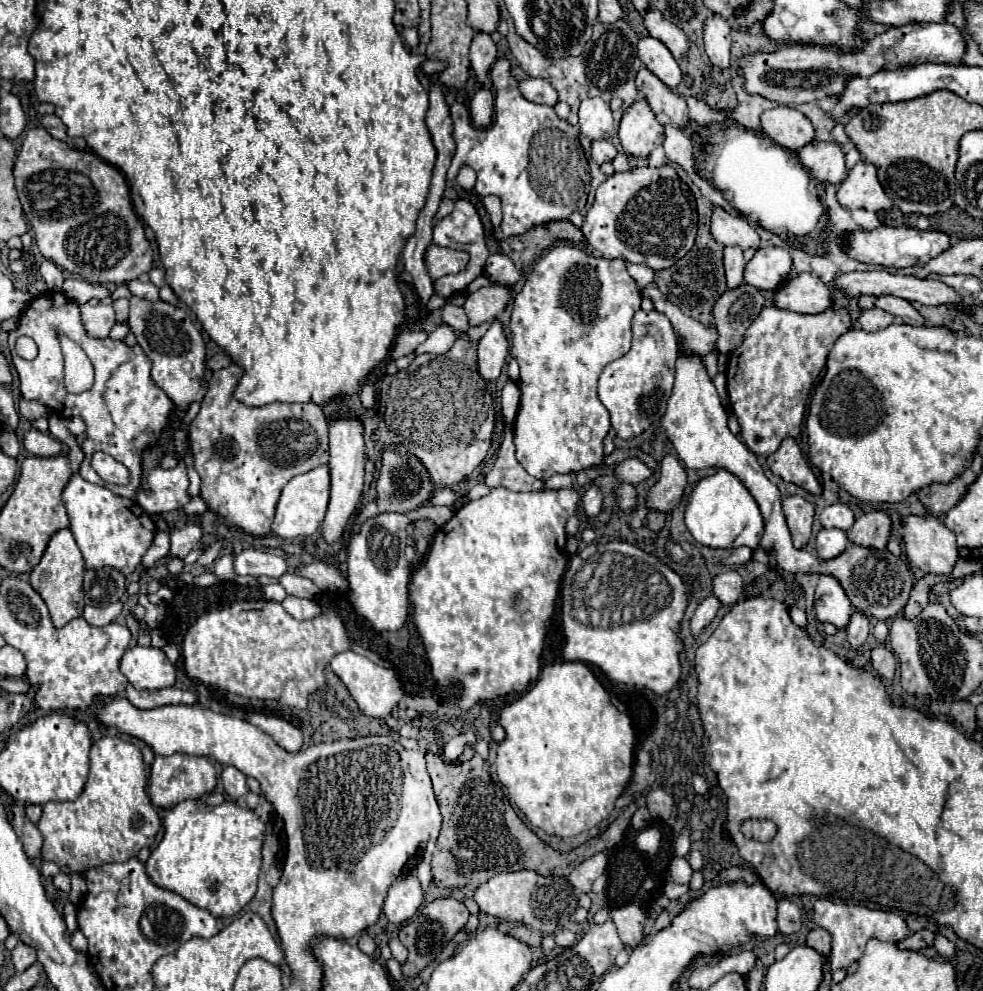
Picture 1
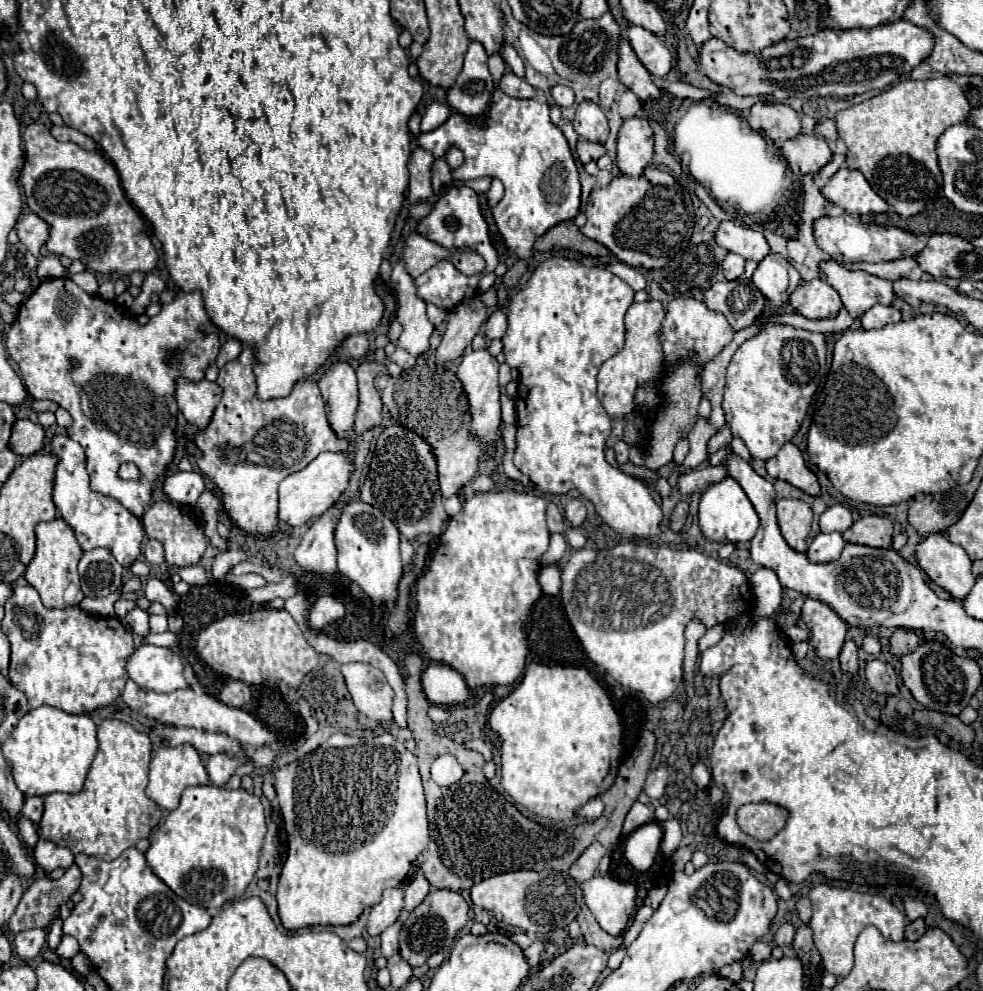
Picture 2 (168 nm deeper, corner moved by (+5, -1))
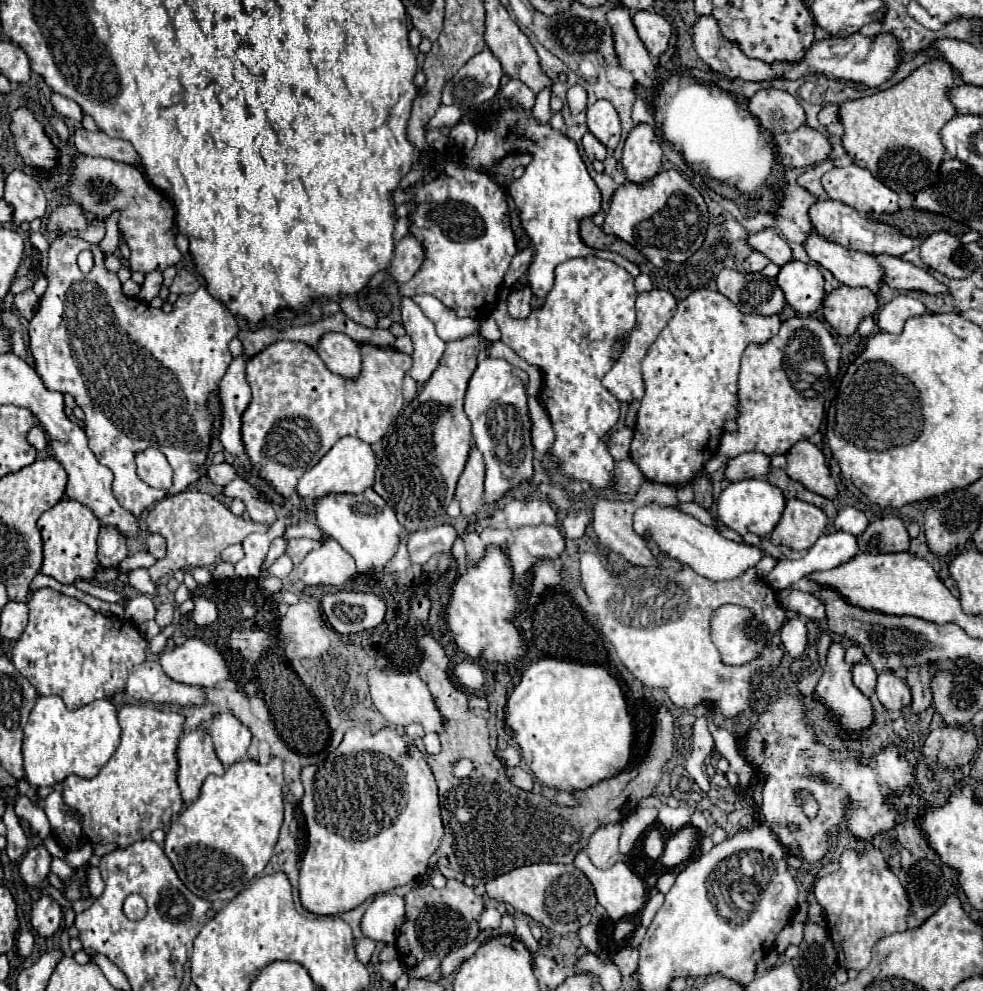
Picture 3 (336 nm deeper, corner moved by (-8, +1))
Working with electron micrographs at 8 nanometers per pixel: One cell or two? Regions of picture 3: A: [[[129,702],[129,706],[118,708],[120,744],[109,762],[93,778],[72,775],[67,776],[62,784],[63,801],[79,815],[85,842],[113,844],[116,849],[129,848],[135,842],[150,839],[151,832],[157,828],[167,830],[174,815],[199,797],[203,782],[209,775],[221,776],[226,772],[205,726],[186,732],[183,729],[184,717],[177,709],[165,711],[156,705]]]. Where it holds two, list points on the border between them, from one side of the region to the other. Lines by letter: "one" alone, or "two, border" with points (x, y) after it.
A: two, border (184, 731), (178, 738), (175, 750), (177, 763), (175, 781), (184, 806)

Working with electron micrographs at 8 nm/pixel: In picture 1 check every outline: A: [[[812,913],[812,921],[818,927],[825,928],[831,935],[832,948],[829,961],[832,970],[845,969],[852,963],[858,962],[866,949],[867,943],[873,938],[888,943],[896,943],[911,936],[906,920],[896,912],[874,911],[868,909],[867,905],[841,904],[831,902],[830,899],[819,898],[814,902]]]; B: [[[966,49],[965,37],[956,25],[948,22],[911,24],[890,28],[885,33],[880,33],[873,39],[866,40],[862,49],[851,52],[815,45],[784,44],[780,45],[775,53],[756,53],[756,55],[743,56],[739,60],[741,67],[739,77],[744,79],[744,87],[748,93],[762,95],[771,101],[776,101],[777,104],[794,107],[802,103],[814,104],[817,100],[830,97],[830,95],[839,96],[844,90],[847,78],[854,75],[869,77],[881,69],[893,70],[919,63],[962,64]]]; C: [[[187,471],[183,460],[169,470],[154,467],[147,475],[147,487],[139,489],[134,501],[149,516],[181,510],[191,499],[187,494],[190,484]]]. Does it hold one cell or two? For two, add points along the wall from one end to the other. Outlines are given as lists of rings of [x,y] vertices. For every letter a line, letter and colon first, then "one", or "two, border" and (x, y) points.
A: one
B: one
C: one

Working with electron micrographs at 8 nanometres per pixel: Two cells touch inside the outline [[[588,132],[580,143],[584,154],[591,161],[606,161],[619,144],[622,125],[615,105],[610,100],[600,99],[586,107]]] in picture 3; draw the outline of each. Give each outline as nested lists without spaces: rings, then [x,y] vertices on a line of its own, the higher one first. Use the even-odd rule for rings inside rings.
[[[600,99],[586,107],[586,125],[601,144],[613,152],[619,144],[622,125],[615,105],[610,100]]]
[[[586,132],[580,143],[583,146],[584,154],[591,161],[600,160],[605,162],[606,158],[609,157],[610,153],[607,147],[601,144],[591,132]]]

